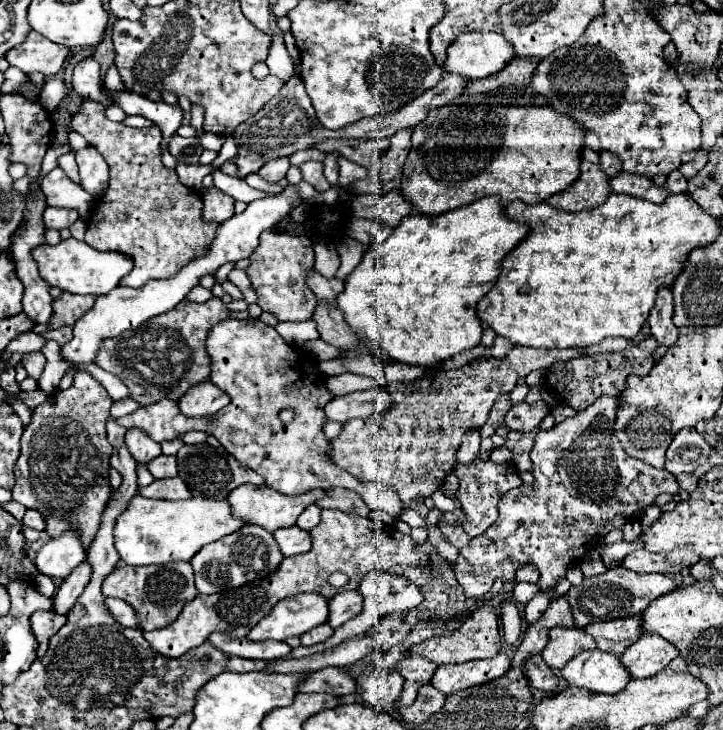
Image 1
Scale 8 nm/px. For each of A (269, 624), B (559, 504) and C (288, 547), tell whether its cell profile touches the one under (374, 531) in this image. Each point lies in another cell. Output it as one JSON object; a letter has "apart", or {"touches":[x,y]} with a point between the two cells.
{"A":{"touches":[281,600]},"B":{"touches":[461,587]},"C":{"touches":[303,552]}}

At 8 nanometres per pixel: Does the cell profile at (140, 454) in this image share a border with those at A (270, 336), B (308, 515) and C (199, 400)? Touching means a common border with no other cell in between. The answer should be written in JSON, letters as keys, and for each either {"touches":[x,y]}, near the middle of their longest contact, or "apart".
{"A":{"touches":[144,434]},"B":"apart","C":"apart"}

